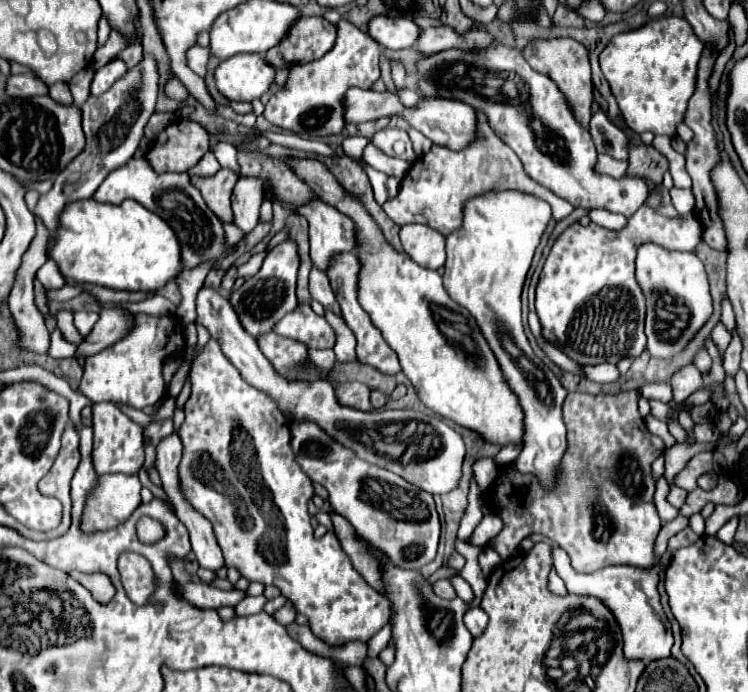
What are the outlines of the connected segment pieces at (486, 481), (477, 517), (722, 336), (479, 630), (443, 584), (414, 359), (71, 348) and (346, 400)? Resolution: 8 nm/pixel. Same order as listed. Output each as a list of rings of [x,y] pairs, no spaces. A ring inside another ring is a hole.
[[[479,458],[473,466],[473,472],[475,472],[475,482],[483,492],[487,492],[489,486],[497,478],[497,466],[495,466],[493,458]]]
[[[475,482],[471,484],[471,492],[469,492],[469,506],[467,506],[467,510],[465,510],[465,516],[463,516],[463,520],[461,520],[461,526],[459,526],[459,532],[457,532],[457,536],[461,538],[461,540],[467,540],[469,538],[469,534],[473,532],[473,528],[481,522],[481,518],[483,518],[483,512],[479,510],[479,502],[477,502],[477,498],[479,498],[479,494],[481,494],[481,490],[475,486]]]
[[[717,324],[717,326],[713,328],[711,340],[713,340],[715,346],[719,348],[719,356],[723,358],[723,356],[725,356],[725,350],[727,350],[727,346],[729,346],[729,342],[731,342],[731,336],[729,336],[729,332],[725,330],[723,324]]]
[[[473,608],[463,616],[463,622],[469,628],[469,632],[473,634],[473,638],[479,638],[485,632],[487,620],[489,620],[489,616],[481,608]]]
[[[436,581],[433,584],[433,590],[437,596],[445,598],[445,600],[452,600],[457,596],[455,589],[449,581]]]
[[[381,234],[381,266],[367,266],[363,270],[363,282],[359,282],[359,302],[371,316],[373,324],[381,330],[383,338],[397,352],[401,370],[415,386],[419,400],[435,414],[477,432],[485,442],[495,446],[523,446],[525,422],[523,408],[517,394],[507,384],[501,366],[489,348],[485,336],[475,324],[475,318],[467,308],[457,304],[443,288],[441,276],[435,270],[427,270],[411,262],[403,252],[397,252]]]
[[[55,328],[53,334],[51,334],[51,350],[49,350],[49,356],[53,358],[73,358],[77,354],[77,344],[69,342],[63,338],[61,330]]]
[[[345,382],[343,386],[333,384],[337,400],[343,402],[345,406],[353,406],[359,410],[373,410],[369,402],[369,388],[361,382]]]

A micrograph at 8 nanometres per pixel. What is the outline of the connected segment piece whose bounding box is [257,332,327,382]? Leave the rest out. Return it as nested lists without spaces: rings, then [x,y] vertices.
[[[259,334],[257,344],[265,358],[275,366],[275,370],[287,380],[317,382],[327,376],[325,368],[319,368],[309,358],[309,348],[297,340],[283,338],[279,334]]]

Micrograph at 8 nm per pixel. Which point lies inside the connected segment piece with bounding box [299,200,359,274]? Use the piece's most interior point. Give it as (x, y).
(331, 233)

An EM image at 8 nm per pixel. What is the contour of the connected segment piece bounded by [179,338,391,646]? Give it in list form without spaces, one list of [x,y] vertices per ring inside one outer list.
[[[213,338],[191,364],[191,384],[191,396],[185,402],[185,422],[179,428],[179,438],[183,442],[179,488],[193,510],[213,524],[215,538],[225,556],[225,566],[239,568],[251,582],[281,588],[281,594],[293,602],[299,614],[309,618],[313,634],[327,644],[337,646],[349,640],[367,642],[387,624],[391,614],[389,604],[363,582],[333,532],[325,534],[321,540],[313,538],[307,504],[309,498],[315,496],[315,488],[291,452],[287,426],[291,418],[267,392],[255,390],[243,380]]]

